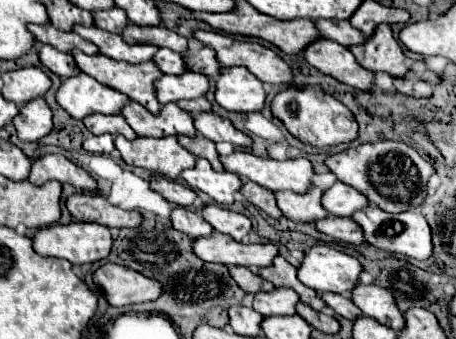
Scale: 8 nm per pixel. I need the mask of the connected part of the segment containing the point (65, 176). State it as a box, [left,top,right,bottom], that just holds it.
[28,154,98,192]

